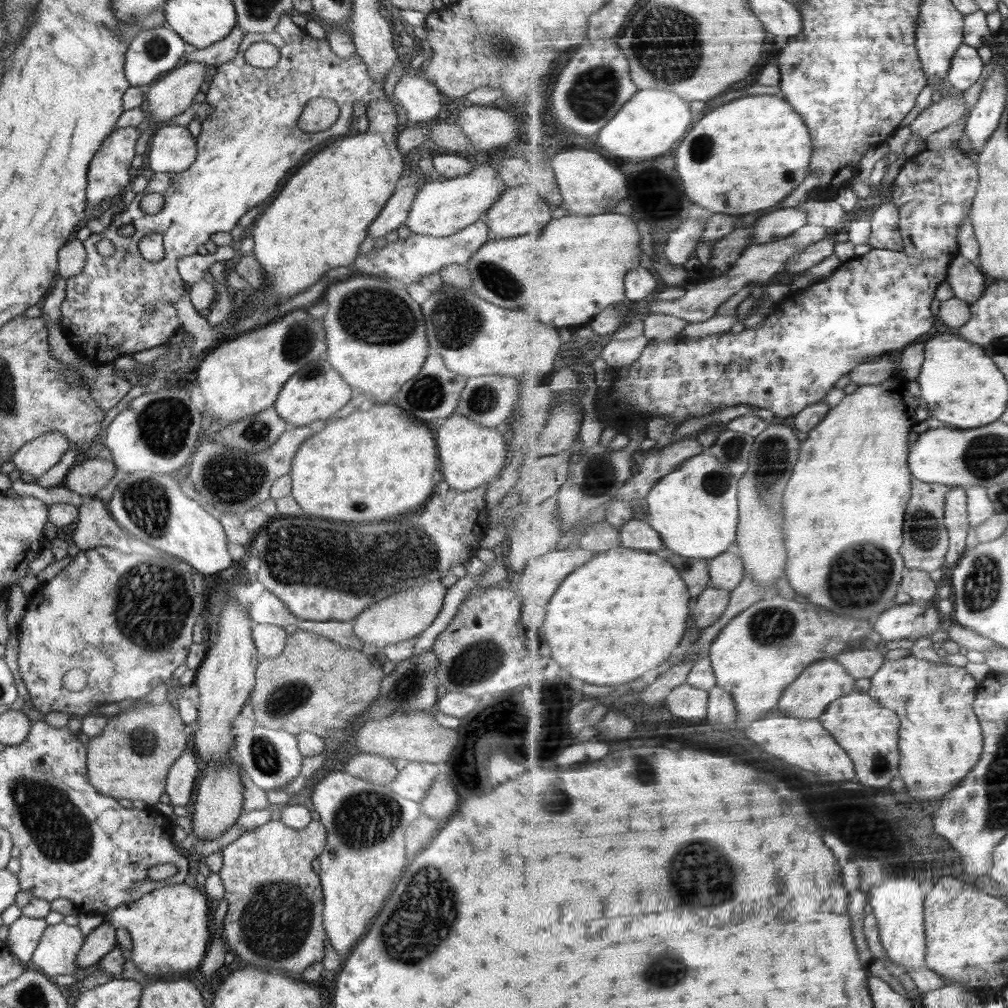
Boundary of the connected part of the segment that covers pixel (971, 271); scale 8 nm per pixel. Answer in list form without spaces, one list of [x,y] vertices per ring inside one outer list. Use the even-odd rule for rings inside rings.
[[[960,255],[951,265],[949,282],[952,283],[957,297],[973,304],[978,302],[987,291],[987,274],[976,260]]]

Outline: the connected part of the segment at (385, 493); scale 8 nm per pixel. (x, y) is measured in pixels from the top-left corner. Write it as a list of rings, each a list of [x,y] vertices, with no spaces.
[[[384,403],[374,406],[368,412],[360,412],[354,408],[350,416],[327,424],[318,434],[308,437],[292,459],[292,472],[289,472],[292,478],[292,498],[296,498],[306,514],[320,519],[364,522],[420,510],[431,497],[430,494],[436,493],[432,474],[439,468],[439,458],[432,433],[436,436],[437,429],[432,423],[425,421],[421,423],[424,426],[416,426],[410,418],[412,416],[408,416],[402,408]]]

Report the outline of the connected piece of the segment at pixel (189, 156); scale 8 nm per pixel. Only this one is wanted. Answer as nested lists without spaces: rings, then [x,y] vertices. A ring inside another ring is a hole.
[[[161,124],[150,140],[148,166],[154,173],[181,173],[196,160],[196,140],[183,125]]]

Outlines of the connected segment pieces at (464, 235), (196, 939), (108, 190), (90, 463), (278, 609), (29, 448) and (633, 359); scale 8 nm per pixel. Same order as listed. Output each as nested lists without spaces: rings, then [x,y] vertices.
[[[478,219],[474,224],[466,226],[462,230],[446,237],[428,236],[426,234],[416,234],[412,232],[406,239],[398,239],[380,249],[373,248],[364,255],[355,258],[355,265],[358,273],[364,275],[374,275],[380,278],[399,282],[407,288],[412,284],[417,284],[422,276],[431,273],[438,273],[446,265],[461,264],[466,265],[470,257],[491,237],[488,225],[484,220]]]
[[[185,883],[163,886],[146,893],[134,902],[121,904],[106,914],[106,922],[115,929],[125,928],[131,936],[131,959],[138,970],[150,976],[182,978],[188,970],[201,964],[211,936],[208,929],[208,900],[206,893]]]
[[[136,127],[114,129],[109,138],[106,138],[100,146],[100,150],[94,153],[94,158],[90,161],[87,170],[87,204],[89,209],[97,208],[106,198],[119,199],[126,190],[134,171],[131,164],[136,154],[136,143],[142,133]]]
[[[106,454],[74,464],[66,473],[64,486],[85,499],[93,499],[116,474],[117,466]]]
[[[264,592],[250,606],[250,618],[256,622],[266,622],[284,628],[297,623],[297,618],[286,608],[286,605],[270,592]]]
[[[55,430],[24,443],[13,454],[11,461],[24,477],[38,480],[56,466],[62,455],[71,447],[69,440]]]
[[[646,336],[632,340],[616,340],[614,338],[603,349],[602,356],[613,369],[632,366],[642,358],[649,343],[649,338]]]

